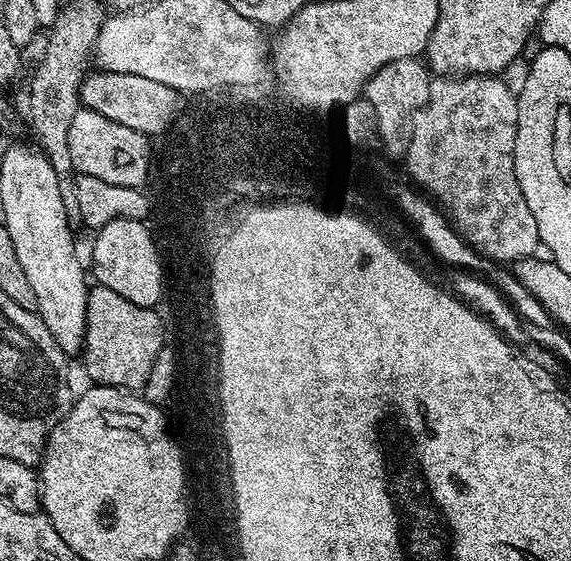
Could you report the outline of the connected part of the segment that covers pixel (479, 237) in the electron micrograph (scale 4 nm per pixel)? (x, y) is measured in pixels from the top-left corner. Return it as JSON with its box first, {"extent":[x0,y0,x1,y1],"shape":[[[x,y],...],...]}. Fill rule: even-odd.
{"extent":[410,75,539,263],"shape":[[[479,75],[477,77],[444,77],[439,76],[430,82],[430,94],[424,103],[414,112],[417,118],[415,125],[414,145],[411,146],[410,168],[415,177],[430,186],[438,197],[450,206],[451,211],[446,215],[452,222],[453,228],[459,237],[474,250],[495,263],[513,263],[522,261],[525,257],[534,256],[534,248],[539,242],[536,219],[532,219],[532,211],[528,208],[528,199],[524,199],[524,191],[520,191],[520,183],[516,179],[516,167],[514,166],[514,152],[516,151],[516,127],[518,126],[518,98],[515,90],[509,89],[498,75]]]}

